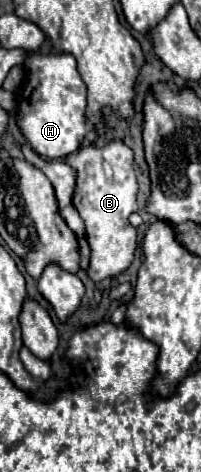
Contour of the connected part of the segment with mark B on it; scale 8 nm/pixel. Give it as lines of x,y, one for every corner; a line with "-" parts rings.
111,142
105,146
79,148
77,154
69,154
65,162
77,170
73,206
87,226
85,238
91,248
91,264
87,274
93,282
115,278
131,266
137,248
137,232
127,220
129,214
137,212
137,178
133,152
123,142

